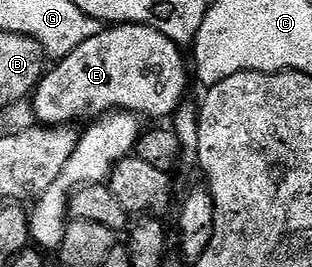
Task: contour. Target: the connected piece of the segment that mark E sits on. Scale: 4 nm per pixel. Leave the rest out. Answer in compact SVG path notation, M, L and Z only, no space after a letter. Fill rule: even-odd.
M117 24L108 26L101 30L97 36L90 38L90 42L82 42L82 46L78 46L78 50L74 50L74 54L70 54L66 58L56 60L51 65L50 70L45 71L44 76L40 79L39 86L36 87L34 95L31 97L30 105L36 111L36 116L41 125L44 126L72 126L77 122L75 120L84 120L83 122L92 122L97 118L108 115L109 112L123 110L125 112L134 112L141 117L147 116L168 116L180 111L185 103L184 95L188 92L188 72L184 69L184 56L181 45L175 44L170 38L166 38L166 34L162 34L157 28L151 28L149 24Z

